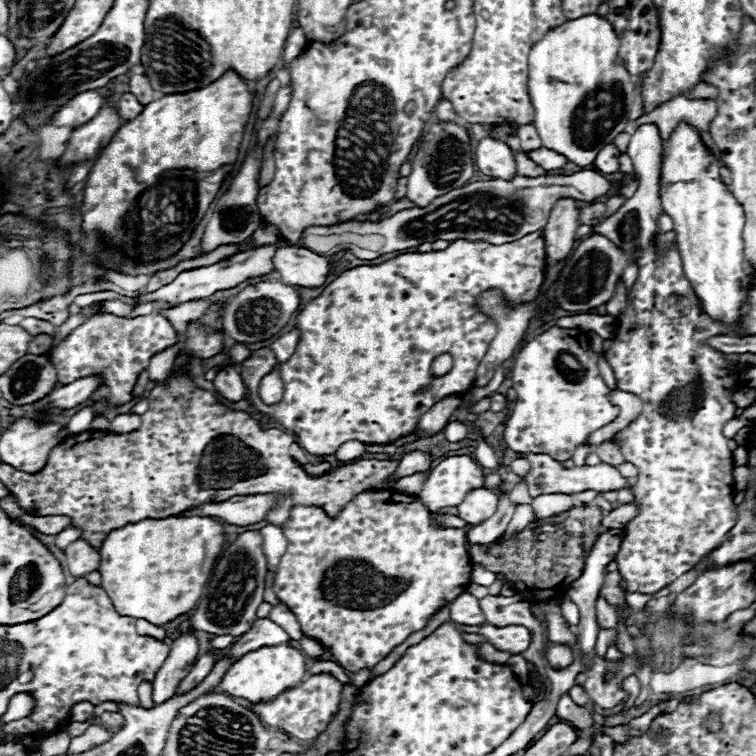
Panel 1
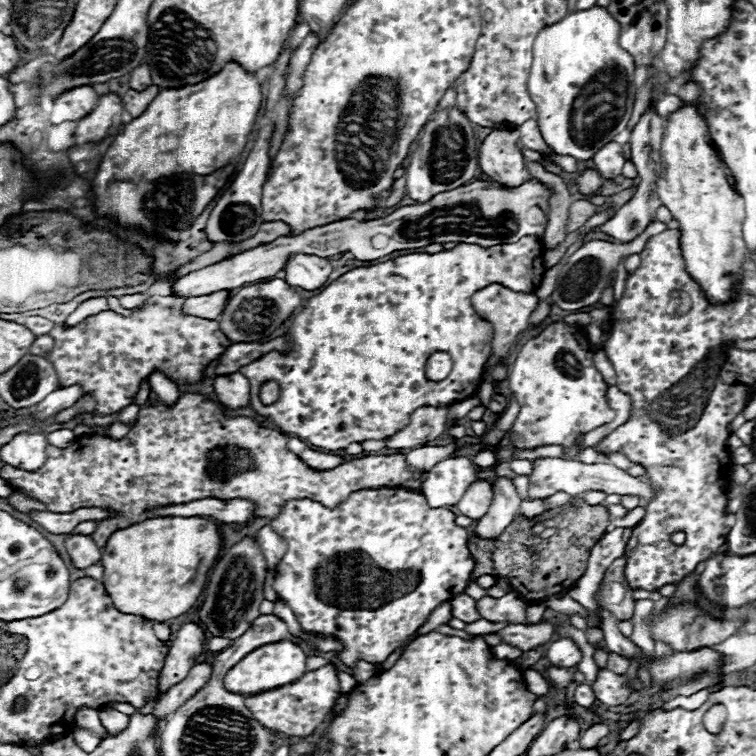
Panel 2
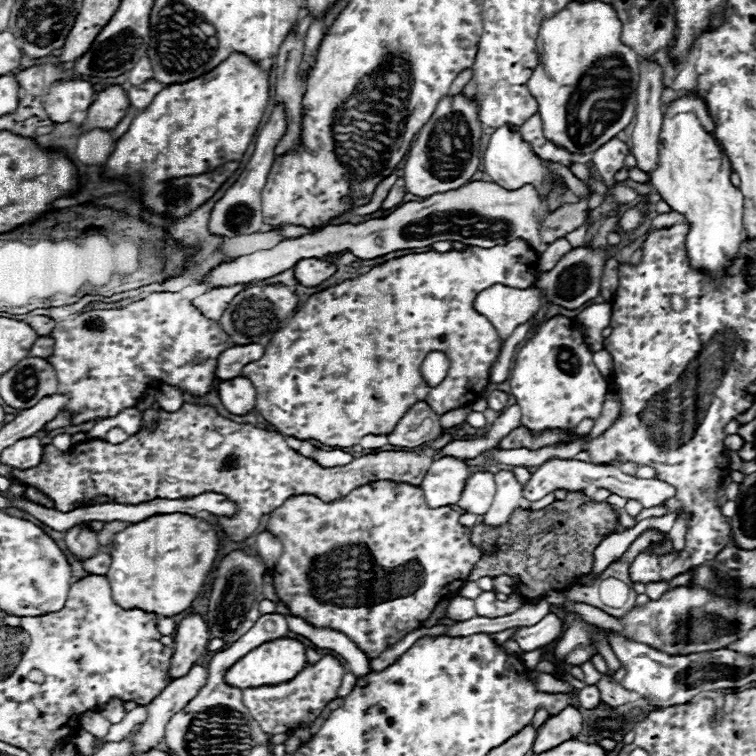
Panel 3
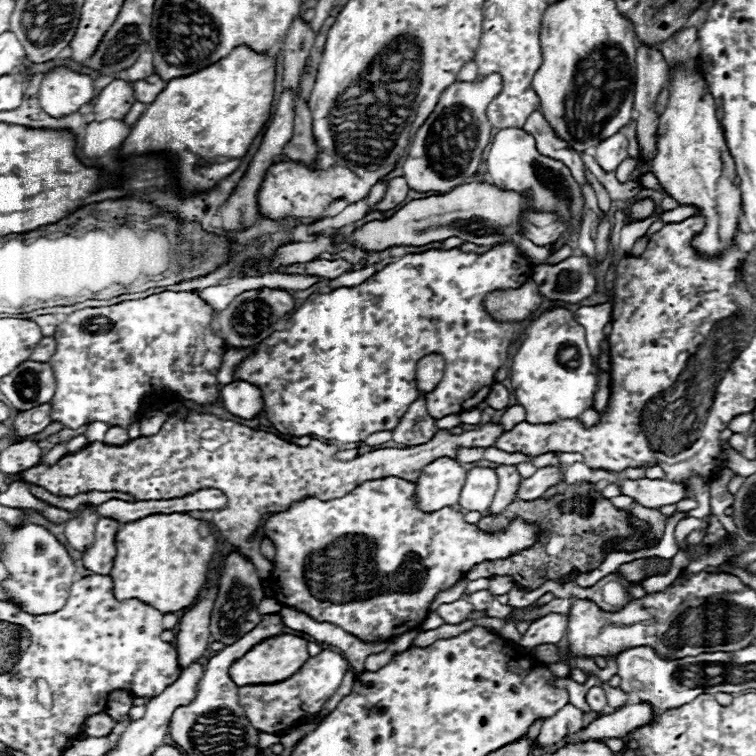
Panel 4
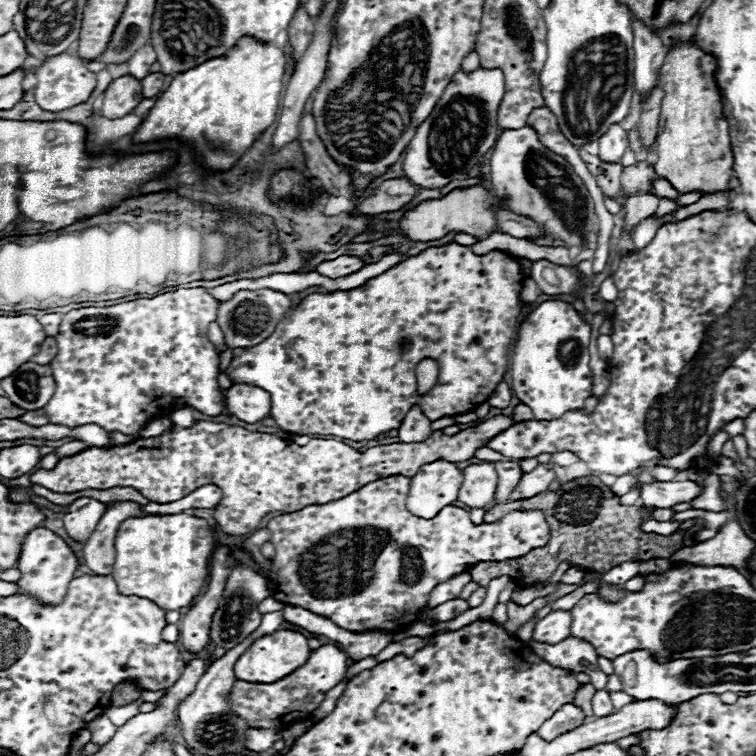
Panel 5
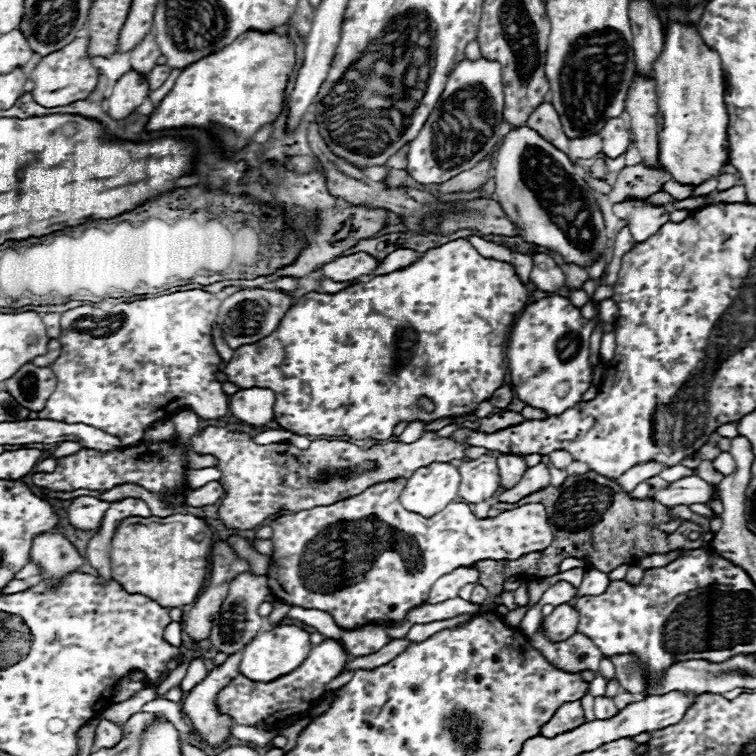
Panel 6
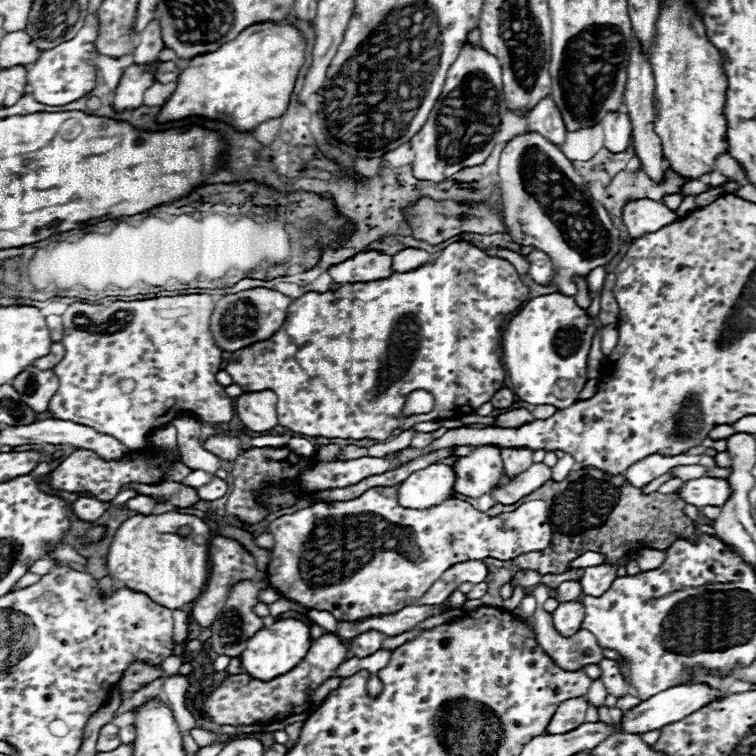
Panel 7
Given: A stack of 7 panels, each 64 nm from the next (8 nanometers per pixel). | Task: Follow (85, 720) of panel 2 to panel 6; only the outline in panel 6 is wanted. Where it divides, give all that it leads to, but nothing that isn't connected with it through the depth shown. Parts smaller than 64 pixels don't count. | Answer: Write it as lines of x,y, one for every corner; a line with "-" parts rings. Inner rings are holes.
102,720
96,728
96,738
94,738
94,750
100,748
108,748
108,746
116,746
116,742
120,742
122,738
122,730
110,722
110,720

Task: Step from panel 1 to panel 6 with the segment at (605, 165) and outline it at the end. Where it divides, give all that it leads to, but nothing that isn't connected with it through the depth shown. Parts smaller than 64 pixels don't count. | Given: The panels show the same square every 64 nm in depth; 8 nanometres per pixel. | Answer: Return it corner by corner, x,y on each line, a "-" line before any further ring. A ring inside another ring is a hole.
610,118
604,124
604,130
600,130
602,134
602,152
608,158
616,158
620,154
626,152
630,140
630,130
626,128
624,118

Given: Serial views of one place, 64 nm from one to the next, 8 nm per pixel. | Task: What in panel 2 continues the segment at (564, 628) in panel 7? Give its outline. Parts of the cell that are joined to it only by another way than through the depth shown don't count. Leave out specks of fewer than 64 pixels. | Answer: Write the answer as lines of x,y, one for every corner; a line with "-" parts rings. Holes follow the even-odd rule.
546,620
540,624
532,624
532,626
512,624
496,634
502,636
502,642
508,642
508,644
520,648
522,652
528,652
536,646
542,646
542,644
548,644
550,640
554,640
556,624
554,624
554,620

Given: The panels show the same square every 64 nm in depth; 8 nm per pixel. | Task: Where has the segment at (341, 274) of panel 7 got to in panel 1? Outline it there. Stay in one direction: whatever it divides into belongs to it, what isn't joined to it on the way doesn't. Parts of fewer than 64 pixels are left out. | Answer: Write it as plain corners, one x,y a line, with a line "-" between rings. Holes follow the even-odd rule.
278,248
274,266
286,284
304,288
322,286
330,272
328,260
306,248

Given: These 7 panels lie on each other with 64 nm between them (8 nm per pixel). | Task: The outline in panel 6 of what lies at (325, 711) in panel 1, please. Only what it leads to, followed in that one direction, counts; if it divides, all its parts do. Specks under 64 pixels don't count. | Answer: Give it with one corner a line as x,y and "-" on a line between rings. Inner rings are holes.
328,638
318,646
314,646
308,658
296,670
292,670
292,674
276,678
276,682
252,682
242,674
238,674
224,690
220,690
220,694
216,696
216,706
236,724
244,726
258,726
258,724
280,726
280,722
286,724
308,712
320,700
320,696
324,694
324,686
332,678
342,674
346,662
348,662
348,652
344,650
344,646
338,640

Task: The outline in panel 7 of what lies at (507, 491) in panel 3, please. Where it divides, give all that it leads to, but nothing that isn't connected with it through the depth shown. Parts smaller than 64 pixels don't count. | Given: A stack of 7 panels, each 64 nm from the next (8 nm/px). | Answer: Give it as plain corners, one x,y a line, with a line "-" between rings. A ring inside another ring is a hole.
502,448
500,456
502,456
504,472
508,474
508,478
518,476
528,466
532,466
532,454
534,450
528,450
528,448

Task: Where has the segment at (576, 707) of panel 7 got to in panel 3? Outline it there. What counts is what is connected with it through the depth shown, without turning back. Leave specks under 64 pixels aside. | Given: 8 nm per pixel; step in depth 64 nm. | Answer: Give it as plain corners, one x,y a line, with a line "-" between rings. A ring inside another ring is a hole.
566,706
560,714
550,716
538,730
532,750
536,754
560,746
560,742
572,740
582,732
582,714
574,706

